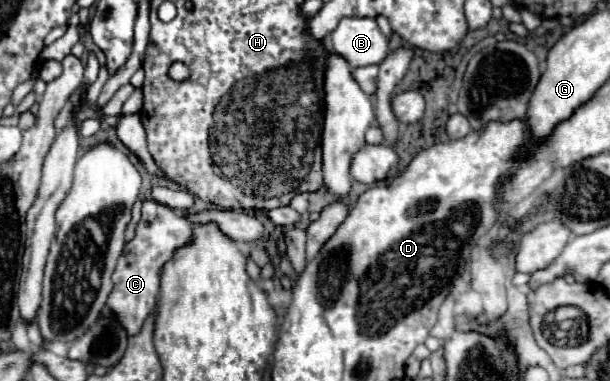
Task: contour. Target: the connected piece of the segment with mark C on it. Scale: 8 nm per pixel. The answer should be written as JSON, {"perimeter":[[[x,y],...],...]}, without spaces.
{"perimeter":[[[155,200],[143,202],[141,222],[137,224],[135,238],[125,244],[125,250],[117,262],[117,268],[113,272],[113,290],[105,304],[105,310],[115,316],[119,324],[123,324],[127,336],[135,336],[143,328],[143,322],[149,318],[149,314],[155,310],[161,266],[173,256],[173,250],[189,244],[191,238],[193,232],[185,216]]]}

